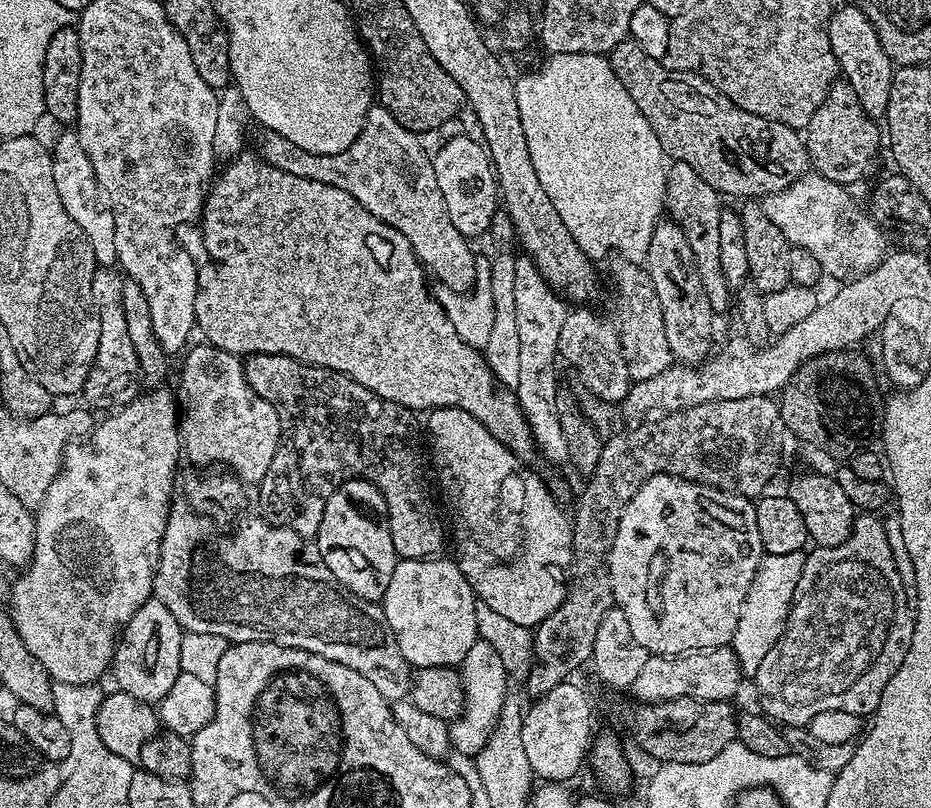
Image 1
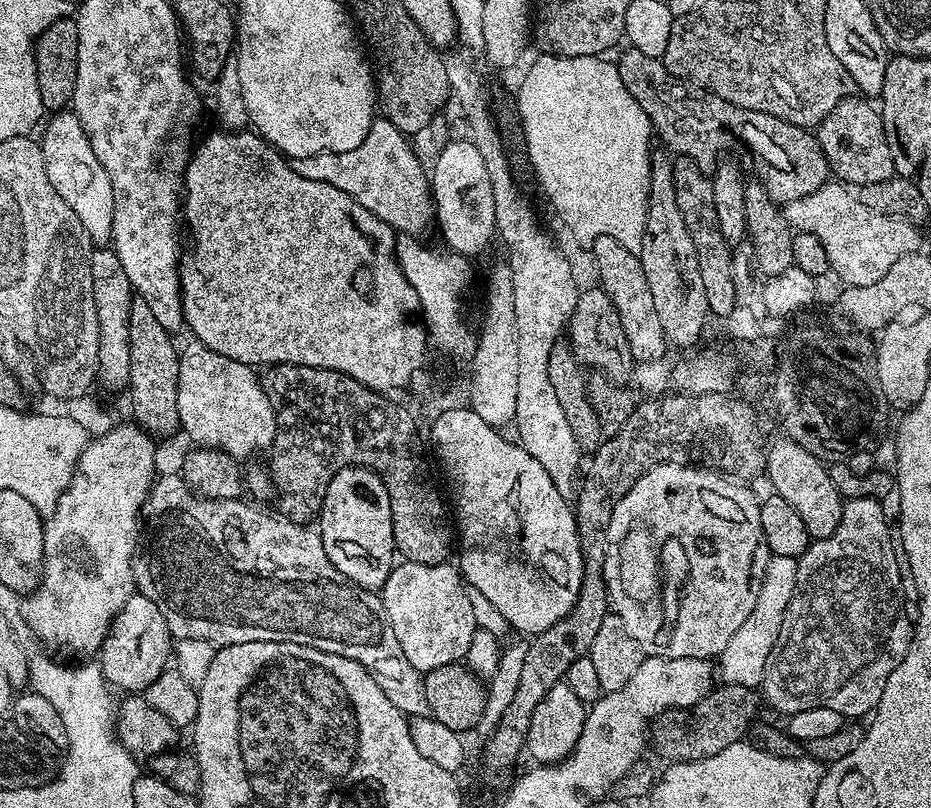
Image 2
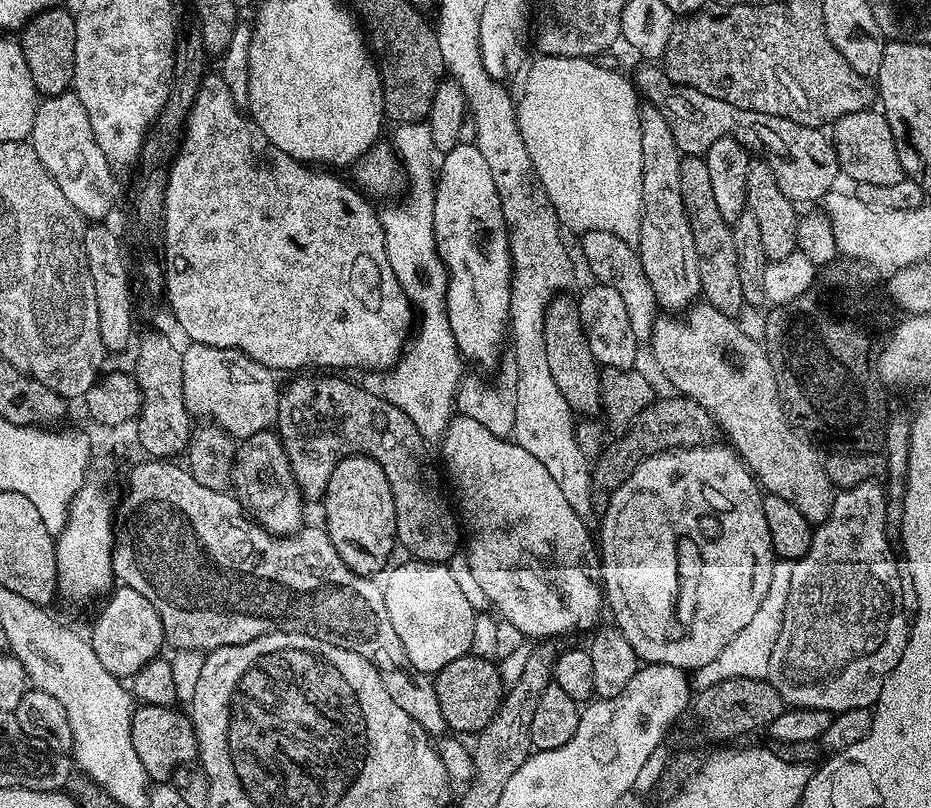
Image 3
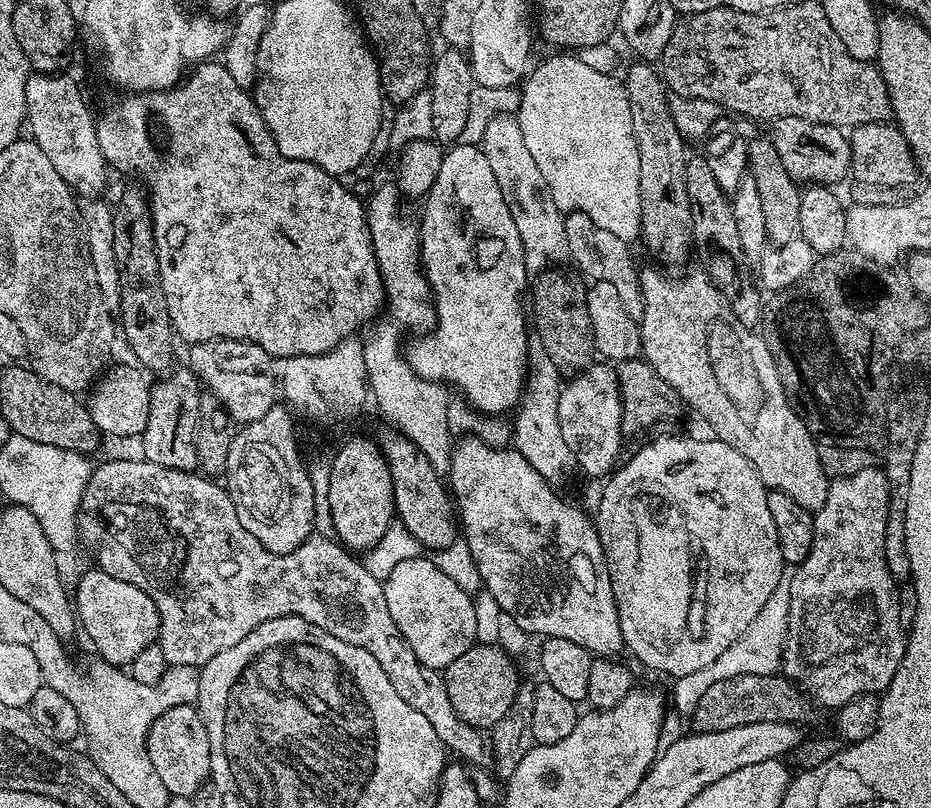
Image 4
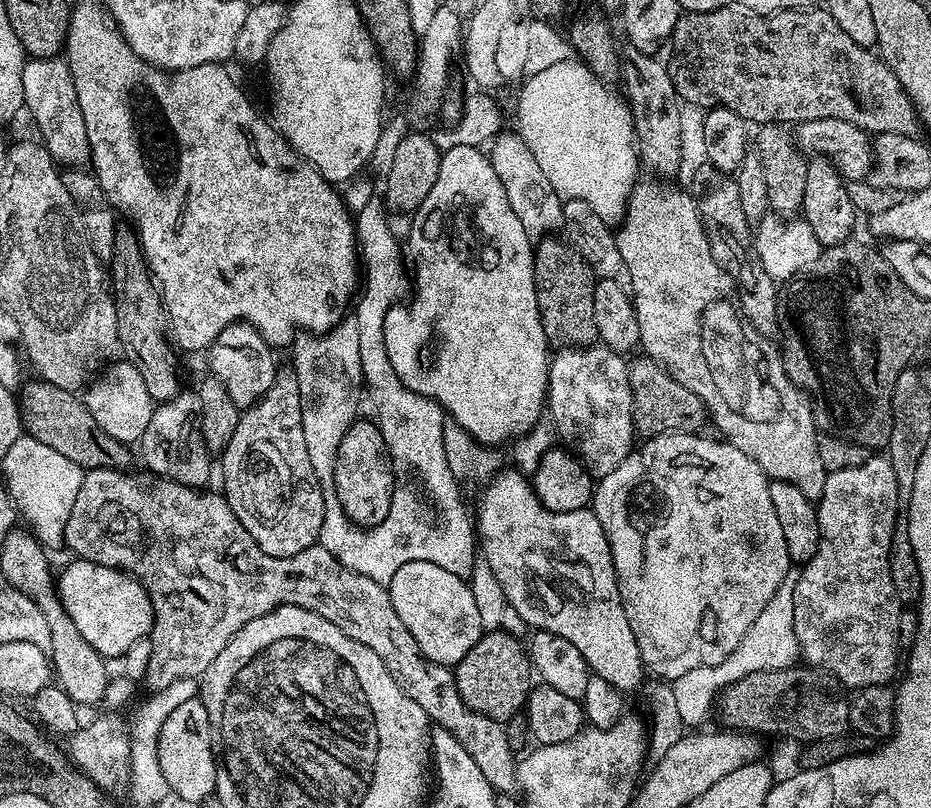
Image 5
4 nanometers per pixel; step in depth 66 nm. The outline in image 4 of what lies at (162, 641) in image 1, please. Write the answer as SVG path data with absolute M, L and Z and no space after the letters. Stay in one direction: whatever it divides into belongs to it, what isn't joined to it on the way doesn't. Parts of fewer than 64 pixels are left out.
M91 570L76 584L76 592L74 590L74 607L75 614L82 632L92 639L92 644L97 648L99 659L105 660L107 664L113 666L131 665L134 658L138 658L138 654L142 650L146 650L146 646L157 643L160 634L160 615L154 606L154 602L142 590L138 590L138 586L134 586L130 582L122 582L122 578L111 576L99 570Z

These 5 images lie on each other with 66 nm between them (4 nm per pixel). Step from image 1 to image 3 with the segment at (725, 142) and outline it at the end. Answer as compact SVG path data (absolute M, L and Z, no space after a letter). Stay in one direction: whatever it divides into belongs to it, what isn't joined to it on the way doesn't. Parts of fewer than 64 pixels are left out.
M656 62L641 63L641 68L634 75L634 87L647 103L662 110L662 118L670 122L670 130L674 134L674 142L685 156L704 156L714 142L723 136L730 136L738 141L742 147L752 154L762 154L762 159L768 163L770 170L774 170L774 178L778 178L778 186L786 198L790 198L797 206L808 204L811 200L823 201L829 192L837 187L836 179L841 179L840 163L836 147L832 144L832 137L827 131L802 126L790 118L778 118L761 112L747 112L738 106L730 106L730 102L722 102L722 98L710 98L710 94L702 94L693 88L675 84L664 73L663 67Z

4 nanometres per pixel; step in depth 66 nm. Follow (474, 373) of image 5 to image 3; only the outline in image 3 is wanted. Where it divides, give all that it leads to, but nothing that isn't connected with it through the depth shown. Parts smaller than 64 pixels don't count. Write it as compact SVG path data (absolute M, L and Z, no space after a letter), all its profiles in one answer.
M459 142L452 150L444 154L444 161L440 175L436 181L436 201L434 202L434 238L436 239L436 253L443 257L443 262L448 270L448 293L446 294L446 306L448 307L450 328L460 348L460 354L465 361L473 360L484 368L492 368L496 359L500 356L500 347L505 347L506 337L509 335L510 292L512 290L512 255L510 254L510 242L508 241L508 227L502 218L502 202L498 198L498 190L494 190L494 177L490 174L486 161L472 142Z

